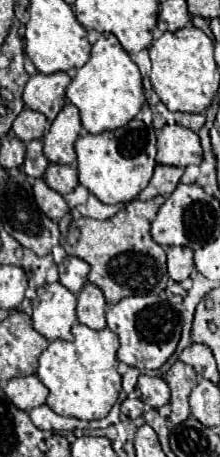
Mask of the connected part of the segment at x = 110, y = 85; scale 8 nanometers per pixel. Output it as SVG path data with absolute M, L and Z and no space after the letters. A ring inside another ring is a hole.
M89 30L87 38L91 45L95 45L91 49L89 61L77 71L77 75L69 83L67 99L79 109L83 127L89 133L97 135L127 125L141 111L145 95L137 65L131 61L131 57L125 53L125 49L121 47L121 43L113 33L103 33L100 37L99 32Z

